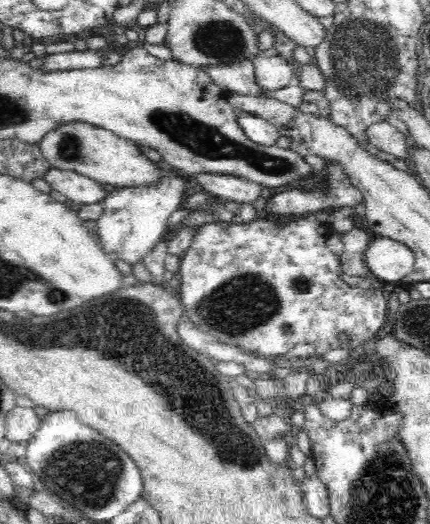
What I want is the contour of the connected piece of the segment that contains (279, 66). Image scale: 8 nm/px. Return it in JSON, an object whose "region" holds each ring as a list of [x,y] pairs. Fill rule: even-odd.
{"region":[[[259,55],[254,59],[254,66],[256,84],[264,93],[294,83],[290,65],[280,57]]]}

